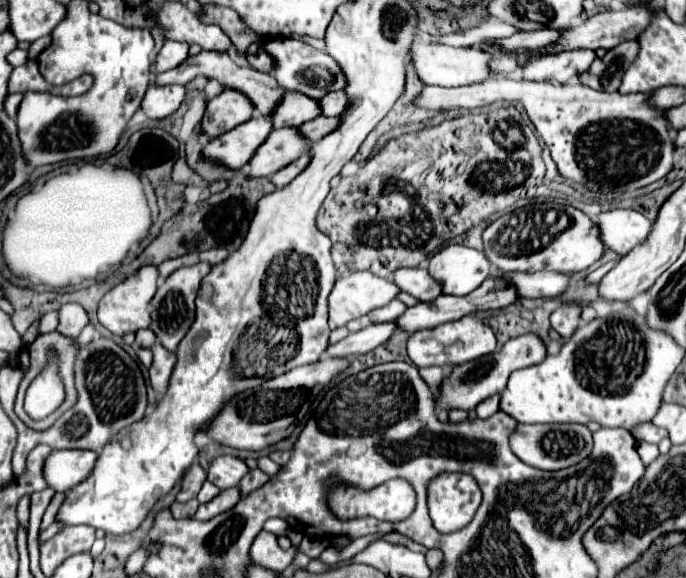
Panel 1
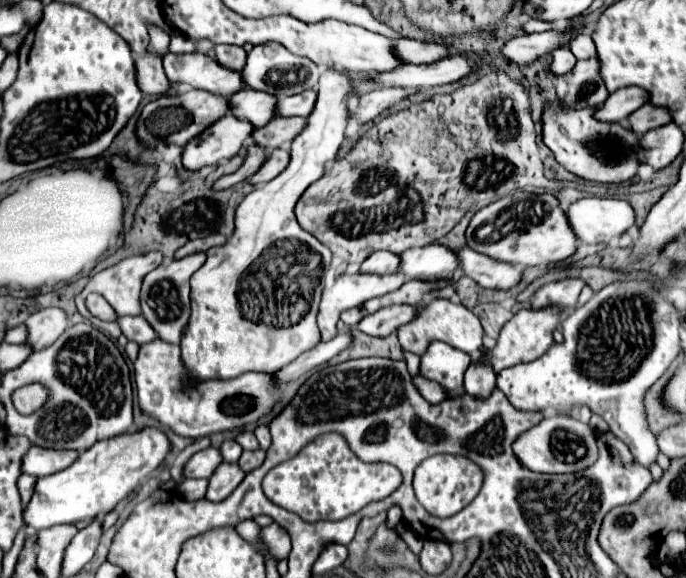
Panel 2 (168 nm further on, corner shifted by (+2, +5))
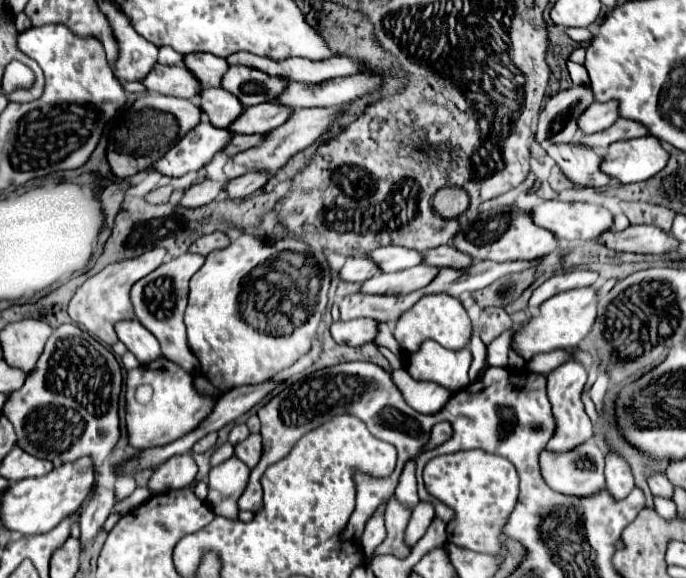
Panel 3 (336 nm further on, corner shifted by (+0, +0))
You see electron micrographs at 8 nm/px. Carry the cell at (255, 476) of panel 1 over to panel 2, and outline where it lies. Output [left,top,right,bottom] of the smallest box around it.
[238,448,264,472]

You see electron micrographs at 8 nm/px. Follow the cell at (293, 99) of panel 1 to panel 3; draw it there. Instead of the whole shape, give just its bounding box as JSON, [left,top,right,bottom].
[202,89,244,127]

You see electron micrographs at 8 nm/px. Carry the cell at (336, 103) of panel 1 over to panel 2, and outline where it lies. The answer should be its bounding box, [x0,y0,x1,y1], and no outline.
[274,90,316,118]

